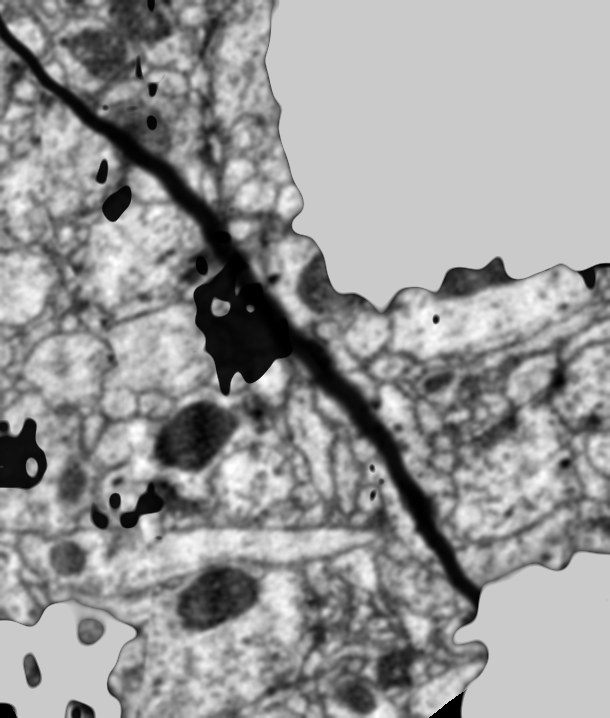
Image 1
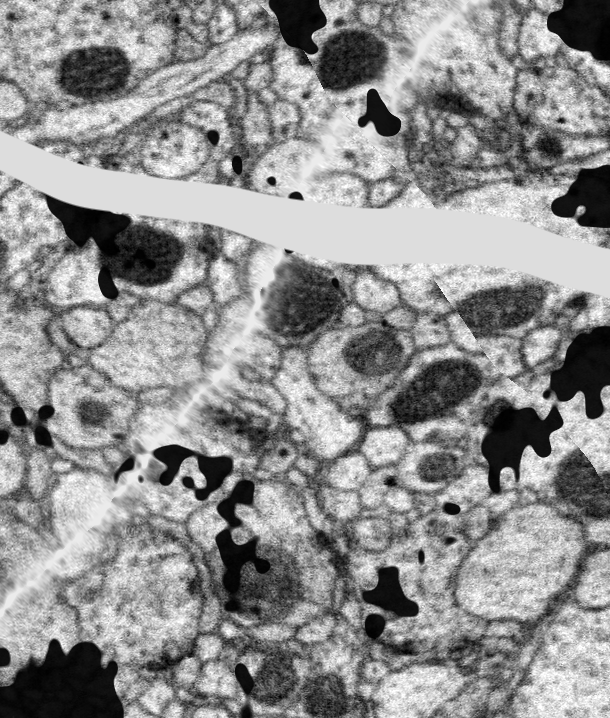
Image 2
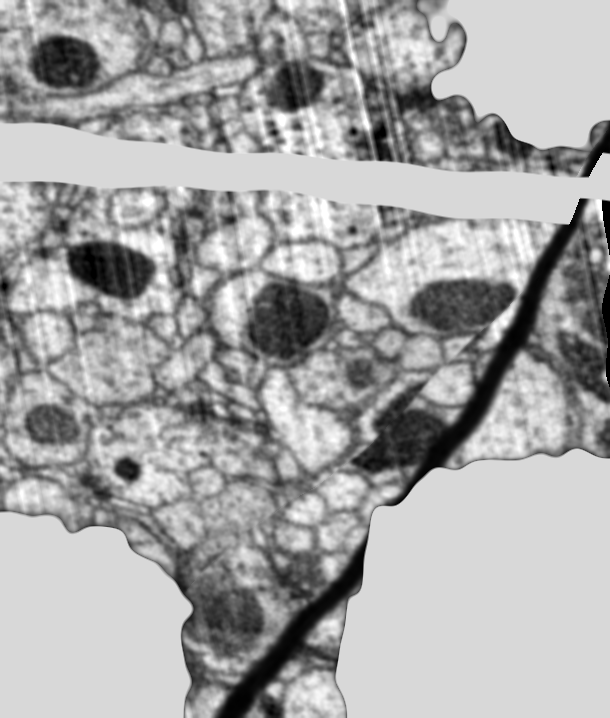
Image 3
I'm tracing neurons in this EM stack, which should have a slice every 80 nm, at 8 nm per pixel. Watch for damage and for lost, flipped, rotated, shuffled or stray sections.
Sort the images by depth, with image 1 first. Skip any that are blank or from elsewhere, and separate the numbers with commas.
1, 2, 3

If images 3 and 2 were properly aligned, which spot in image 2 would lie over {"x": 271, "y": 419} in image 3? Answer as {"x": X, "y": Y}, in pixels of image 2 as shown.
{"x": 287, "y": 415}

